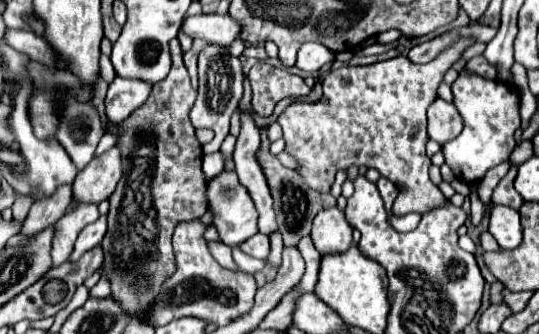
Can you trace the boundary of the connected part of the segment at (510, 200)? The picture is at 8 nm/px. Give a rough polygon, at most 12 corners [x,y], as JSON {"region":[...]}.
{"region":[[512,167],[494,189],[492,201],[512,209],[522,207],[514,189],[516,169]]}

